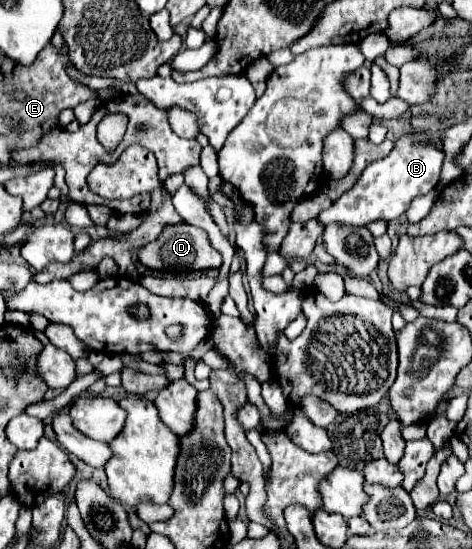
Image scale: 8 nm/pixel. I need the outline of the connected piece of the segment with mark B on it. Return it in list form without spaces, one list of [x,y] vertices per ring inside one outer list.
[[[412,130],[402,134],[386,158],[372,162],[362,172],[360,180],[354,184],[354,188],[348,194],[344,194],[330,208],[318,214],[320,222],[324,224],[344,222],[352,226],[366,226],[372,220],[400,218],[408,210],[414,198],[424,196],[436,188],[440,178],[442,158],[444,158],[444,152],[436,146],[436,140],[430,138],[426,132]]]

